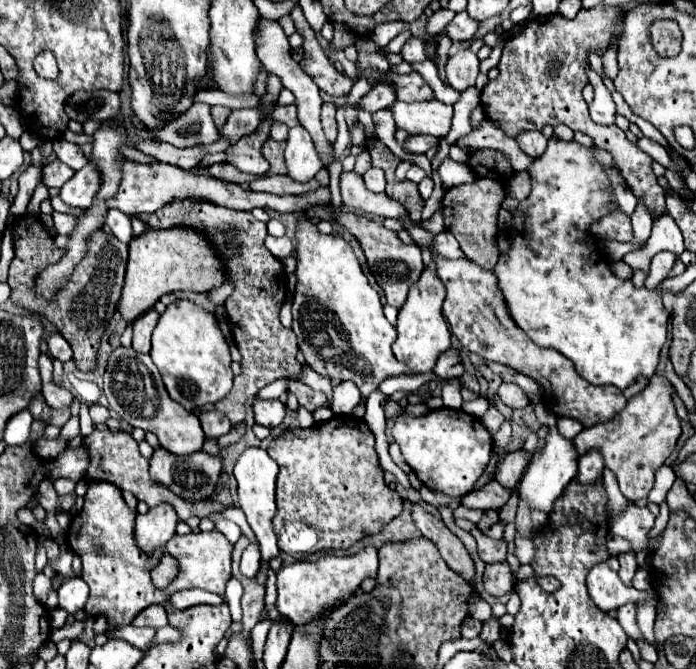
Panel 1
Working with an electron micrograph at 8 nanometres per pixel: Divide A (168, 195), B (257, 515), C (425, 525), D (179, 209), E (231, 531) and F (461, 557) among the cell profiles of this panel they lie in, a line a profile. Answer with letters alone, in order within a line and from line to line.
A
B
C F
D
E

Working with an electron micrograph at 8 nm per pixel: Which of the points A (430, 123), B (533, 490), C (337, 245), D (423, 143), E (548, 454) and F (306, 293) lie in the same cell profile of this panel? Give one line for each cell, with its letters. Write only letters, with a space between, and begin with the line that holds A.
A
B E
C F
D

